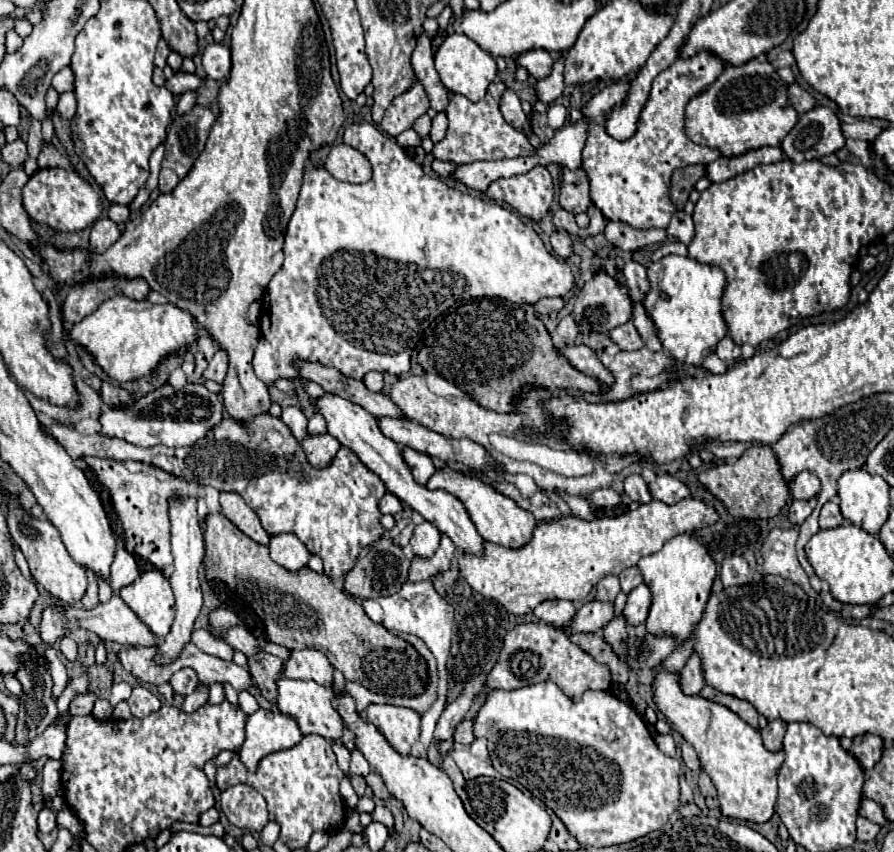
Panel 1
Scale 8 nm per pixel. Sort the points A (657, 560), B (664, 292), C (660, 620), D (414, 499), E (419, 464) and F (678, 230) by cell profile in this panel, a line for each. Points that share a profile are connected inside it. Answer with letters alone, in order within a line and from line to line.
A C
B
D
E
F

